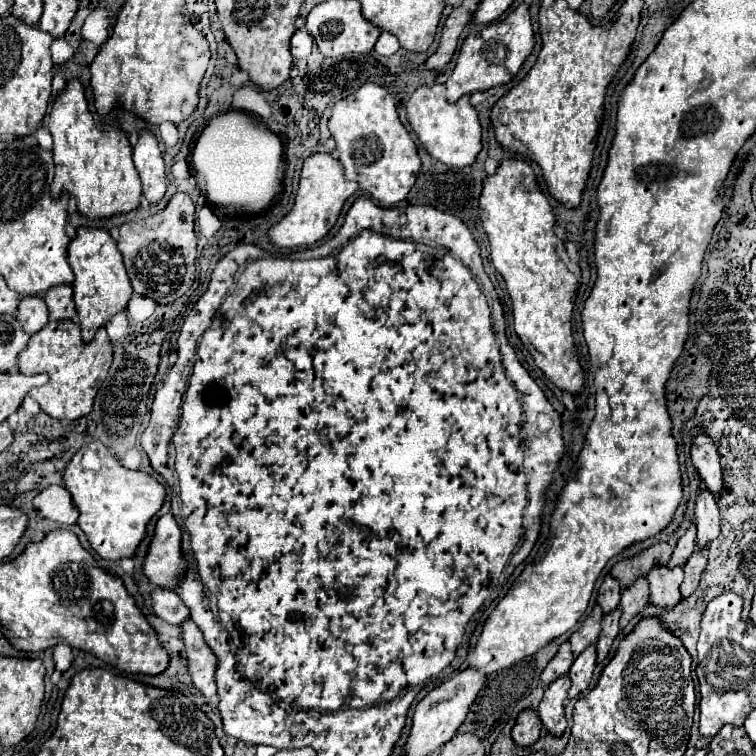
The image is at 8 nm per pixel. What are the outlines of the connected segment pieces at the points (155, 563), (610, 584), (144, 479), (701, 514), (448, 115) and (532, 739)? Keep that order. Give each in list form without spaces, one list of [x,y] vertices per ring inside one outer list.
[[[172,513],[158,517],[154,537],[150,541],[144,575],[156,587],[174,587],[178,575],[184,571],[184,559],[180,553],[180,527]]]
[[[606,575],[598,589],[598,597],[596,597],[596,601],[604,609],[604,613],[610,613],[610,611],[614,611],[614,607],[618,607],[620,591],[622,591],[620,583],[612,575]]]
[[[102,443],[82,447],[64,471],[64,485],[70,491],[80,517],[78,525],[88,535],[92,549],[110,561],[132,557],[146,533],[148,521],[162,507],[166,489],[152,475],[126,469]]]
[[[700,485],[698,497],[696,497],[696,527],[698,527],[698,539],[696,543],[700,547],[708,545],[712,539],[720,535],[720,519],[718,519],[718,505],[716,497]]]
[[[422,85],[408,99],[406,115],[408,115],[408,123],[410,123],[412,131],[418,135],[418,139],[426,147],[426,151],[434,159],[438,159],[450,167],[472,165],[476,155],[482,149],[480,123],[478,123],[478,115],[474,111],[474,107],[470,105],[470,95],[464,95],[464,99],[460,99],[456,103],[448,103],[444,85]]]
[[[524,709],[516,717],[516,725],[512,729],[512,739],[520,747],[528,747],[538,741],[542,731],[542,721],[534,709]]]

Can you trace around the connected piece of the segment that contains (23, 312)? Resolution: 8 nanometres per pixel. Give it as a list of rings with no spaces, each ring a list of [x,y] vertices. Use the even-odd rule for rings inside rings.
[[[26,295],[20,299],[16,319],[22,323],[24,331],[36,333],[48,323],[48,307],[40,295]]]

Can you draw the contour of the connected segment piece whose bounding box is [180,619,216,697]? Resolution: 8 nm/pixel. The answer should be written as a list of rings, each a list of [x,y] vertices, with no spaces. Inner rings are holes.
[[[186,619],[182,625],[182,643],[184,643],[184,653],[188,661],[188,673],[194,681],[194,685],[206,695],[212,697],[216,695],[216,681],[214,681],[214,671],[216,671],[216,657],[210,651],[210,647],[204,643],[202,631]]]

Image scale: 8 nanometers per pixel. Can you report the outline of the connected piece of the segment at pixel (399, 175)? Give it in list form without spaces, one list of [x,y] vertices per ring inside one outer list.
[[[364,83],[358,91],[334,103],[328,129],[336,141],[338,161],[344,167],[346,179],[356,181],[360,189],[384,207],[408,195],[420,171],[420,157],[410,133],[398,119],[394,97],[384,87]]]

